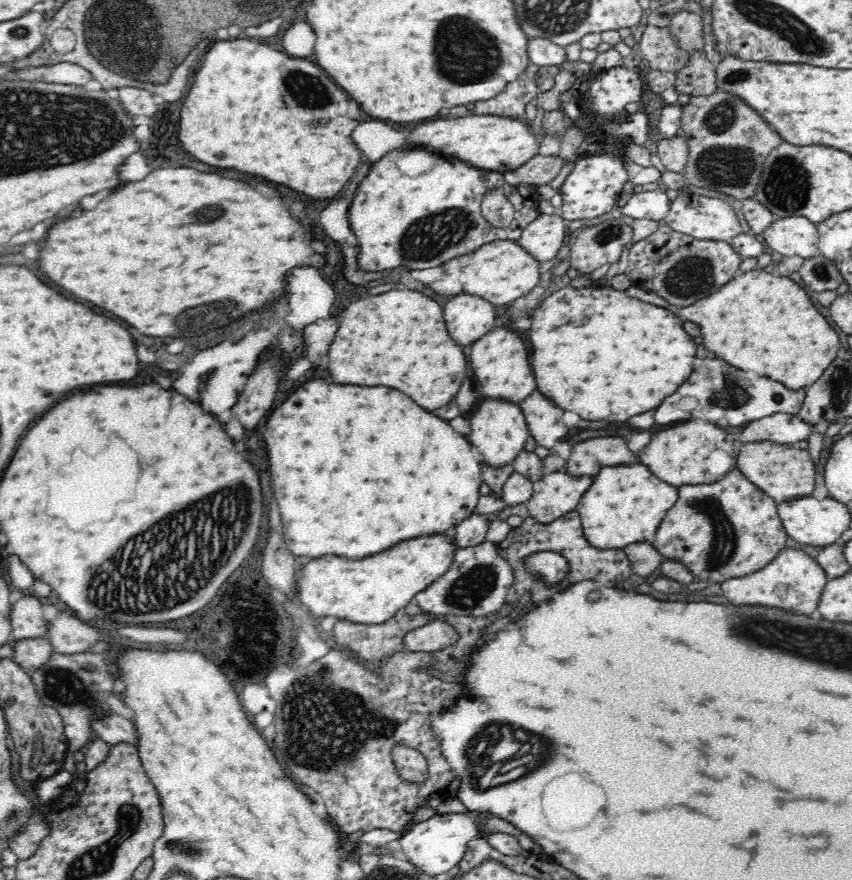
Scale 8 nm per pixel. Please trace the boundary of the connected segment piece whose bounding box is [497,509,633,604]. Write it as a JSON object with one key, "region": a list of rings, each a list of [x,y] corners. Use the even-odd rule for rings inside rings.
{"region":[[[577,509],[570,510],[565,515],[560,515],[556,520],[548,524],[542,524],[531,516],[523,518],[522,524],[512,528],[504,542],[497,547],[500,550],[500,554],[504,554],[502,558],[505,558],[508,561],[508,565],[512,567],[514,575],[512,586],[508,589],[505,598],[505,602],[508,602],[508,604],[520,599],[522,594],[526,594],[526,592],[532,594],[531,602],[536,604],[536,602],[548,600],[552,596],[552,592],[560,592],[562,588],[566,588],[566,586],[570,586],[574,582],[582,582],[582,580],[590,580],[590,578],[597,578],[606,586],[620,586],[620,582],[626,580],[633,572],[631,562],[628,560],[623,548],[606,548],[606,550],[602,550],[590,544],[583,531]],[[537,552],[555,552],[560,554],[568,561],[568,574],[556,584],[547,584],[541,576],[537,576],[535,572],[531,572],[531,569],[527,568],[526,560],[530,558],[533,561],[532,556]]]}

